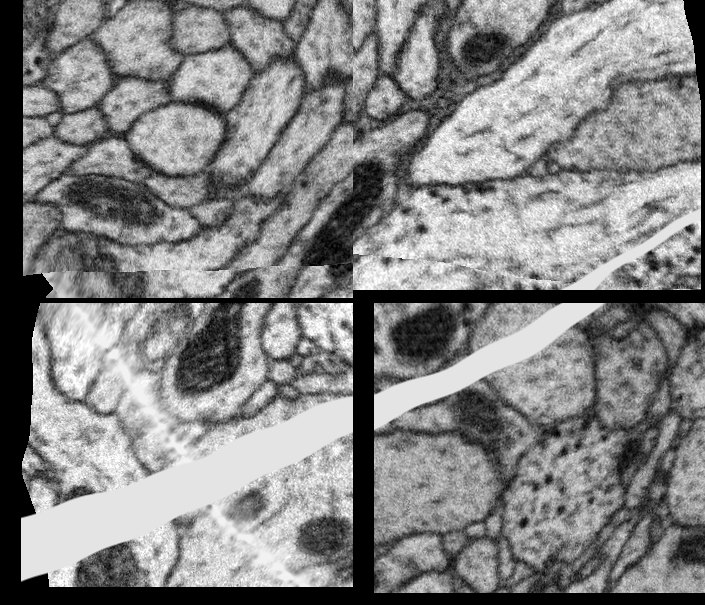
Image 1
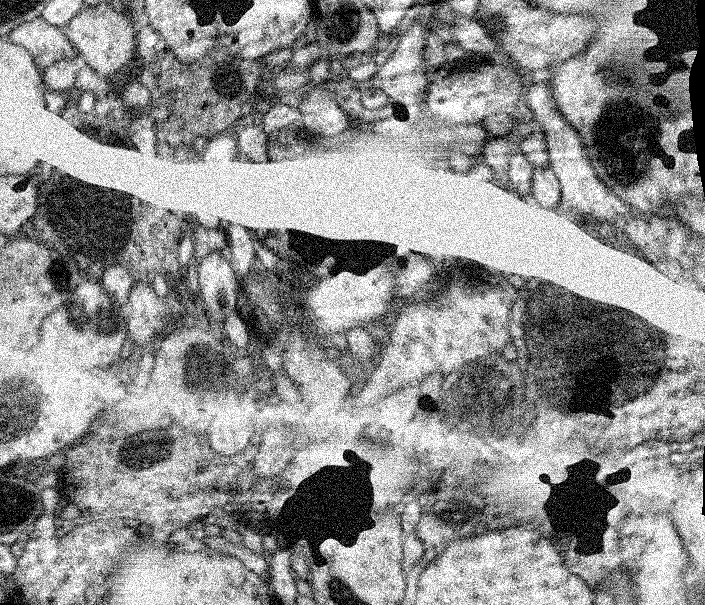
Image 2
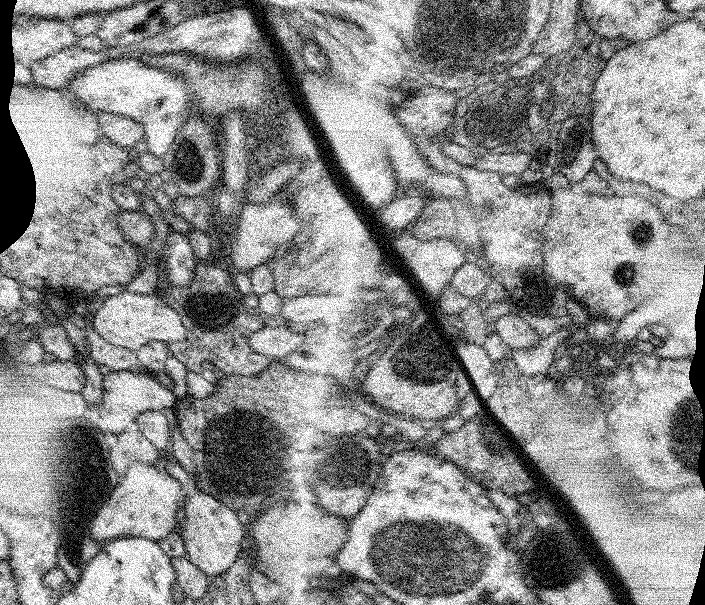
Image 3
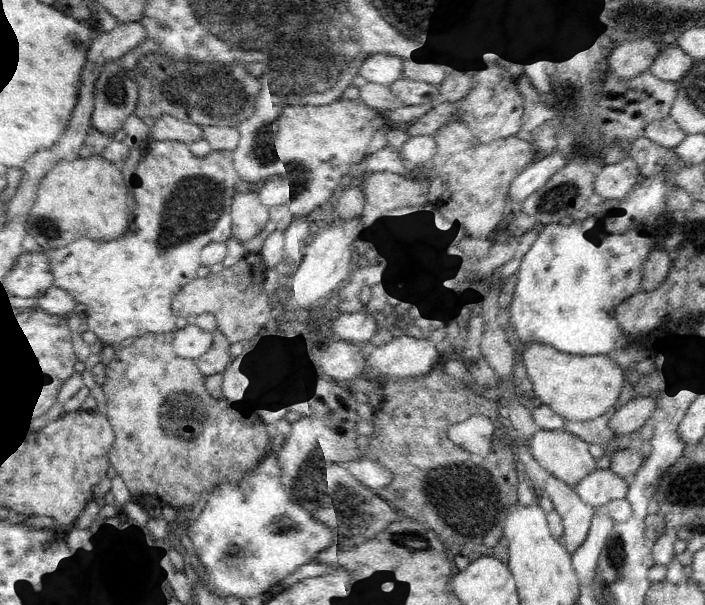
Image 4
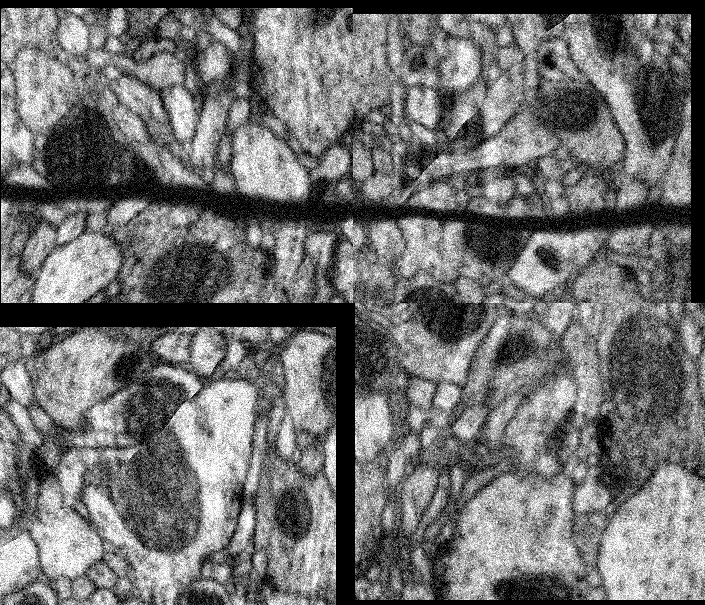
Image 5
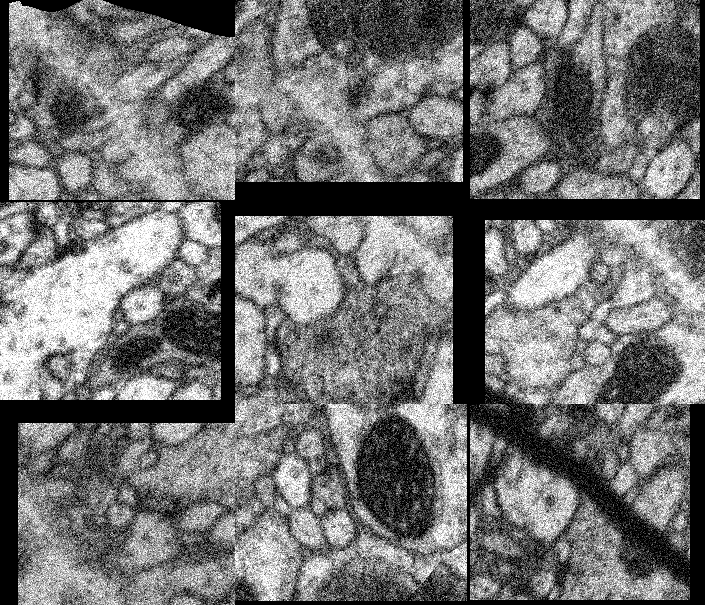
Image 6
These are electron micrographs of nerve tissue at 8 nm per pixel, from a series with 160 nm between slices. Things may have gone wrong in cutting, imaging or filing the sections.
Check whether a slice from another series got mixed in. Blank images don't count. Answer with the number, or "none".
1

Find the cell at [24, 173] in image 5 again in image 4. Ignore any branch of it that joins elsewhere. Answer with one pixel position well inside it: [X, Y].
[543, 572]

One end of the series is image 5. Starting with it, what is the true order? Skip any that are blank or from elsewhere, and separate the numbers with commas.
5, 3, 2, 4, 6

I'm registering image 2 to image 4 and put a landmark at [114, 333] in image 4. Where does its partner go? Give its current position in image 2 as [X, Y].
[233, 513]

